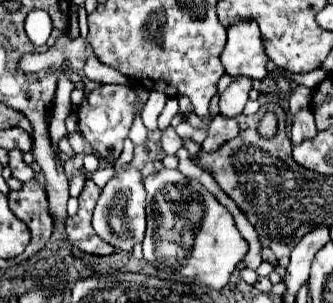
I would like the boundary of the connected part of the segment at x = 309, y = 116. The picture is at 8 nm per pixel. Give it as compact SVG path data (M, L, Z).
M309 109L299 111L291 121L291 141L293 143L303 143L307 139L313 139L315 133L317 133L317 127L315 127L313 113Z

